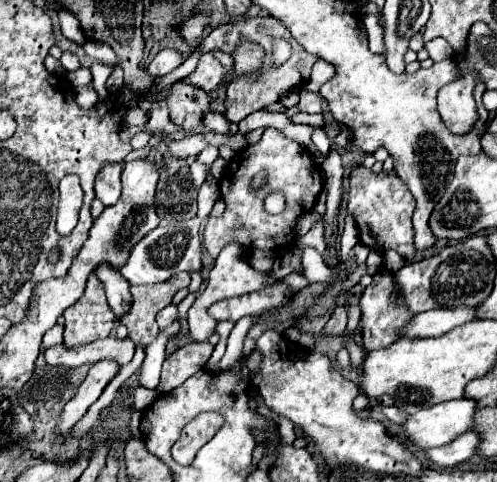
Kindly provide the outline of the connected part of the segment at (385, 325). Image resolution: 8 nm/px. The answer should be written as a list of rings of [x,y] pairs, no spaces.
[[[378,271],[372,277],[372,283],[364,289],[358,303],[360,303],[360,327],[362,327],[360,341],[362,341],[362,349],[366,353],[376,351],[376,349],[386,349],[394,341],[402,339],[404,337],[402,331],[414,317],[408,303],[404,301],[404,295],[398,289],[398,283],[394,281],[392,271]]]

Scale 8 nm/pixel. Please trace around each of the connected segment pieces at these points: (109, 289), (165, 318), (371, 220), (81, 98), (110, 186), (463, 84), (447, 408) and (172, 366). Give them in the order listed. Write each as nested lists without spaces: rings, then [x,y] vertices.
[[[100,263],[94,269],[94,275],[104,283],[108,305],[112,307],[112,311],[116,313],[116,317],[122,317],[122,313],[126,313],[126,309],[130,307],[130,285],[128,285],[128,281],[122,279],[118,269],[110,263]]]
[[[171,303],[157,314],[156,323],[160,325],[160,329],[170,327],[176,321],[176,317],[178,317],[178,311],[176,309],[177,306]]]
[[[352,165],[350,169],[350,191],[348,191],[348,215],[356,221],[360,241],[364,247],[386,253],[396,251],[406,261],[412,261],[416,257],[414,249],[414,229],[412,229],[412,213],[414,213],[414,197],[404,185],[404,181],[392,171],[380,171],[374,173],[370,167],[364,165]]]
[[[84,87],[84,89],[78,89],[75,101],[80,105],[80,107],[82,107],[82,109],[92,109],[92,105],[96,105],[96,103],[98,103],[98,95],[96,95],[96,91],[94,91],[94,89]]]
[[[110,163],[110,165],[104,165],[96,175],[96,183],[94,183],[96,197],[106,207],[114,205],[114,201],[118,201],[118,197],[120,197],[120,189],[122,189],[120,173],[122,173],[122,165]]]
[[[466,75],[438,93],[438,111],[446,127],[454,133],[466,133],[478,120],[476,103],[473,100],[474,77]]]
[[[474,399],[446,401],[410,415],[404,431],[422,449],[442,447],[472,429],[476,409],[478,403]]]
[[[206,341],[204,343],[188,343],[184,347],[180,347],[174,355],[170,355],[164,361],[160,385],[156,387],[156,391],[162,395],[166,391],[176,389],[186,377],[190,377],[198,369],[202,369],[202,363],[208,361],[210,355],[212,355],[212,345]]]

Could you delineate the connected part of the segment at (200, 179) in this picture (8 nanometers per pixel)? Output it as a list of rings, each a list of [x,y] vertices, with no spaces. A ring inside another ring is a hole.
[[[192,163],[192,165],[190,165],[190,175],[192,175],[192,185],[194,185],[196,189],[200,189],[200,187],[204,185],[204,181],[206,181],[206,169],[204,169],[204,165]]]

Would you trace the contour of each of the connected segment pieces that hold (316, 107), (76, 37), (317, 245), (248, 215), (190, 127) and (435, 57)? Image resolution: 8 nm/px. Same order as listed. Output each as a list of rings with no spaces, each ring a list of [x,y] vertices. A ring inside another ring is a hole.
[[[302,91],[298,107],[300,107],[300,111],[304,111],[304,113],[320,113],[320,111],[322,111],[322,97],[320,97],[320,93]]]
[[[62,9],[58,11],[58,17],[60,17],[60,23],[62,23],[62,35],[66,39],[70,39],[72,43],[82,47],[86,43],[86,39],[82,37],[82,31],[78,29],[78,23],[74,21],[74,17],[70,17],[70,13],[62,13]]]
[[[322,221],[314,223],[314,227],[298,239],[298,249],[300,253],[306,249],[306,247],[314,247],[318,253],[324,253],[326,249],[326,243],[324,243],[324,227],[322,227]]]
[[[266,129],[258,143],[236,151],[234,159],[226,167],[220,179],[220,197],[226,203],[226,211],[222,217],[208,219],[202,235],[202,247],[210,257],[218,257],[228,243],[238,243],[248,253],[268,251],[272,255],[282,255],[292,247],[288,239],[292,225],[300,215],[312,211],[322,185],[320,165],[314,155],[306,147],[284,137],[278,129]],[[262,171],[266,171],[266,183],[256,189],[252,181]],[[270,191],[282,191],[286,195],[286,209],[280,215],[270,215],[262,207],[262,201]]]
[[[182,79],[170,87],[166,97],[166,103],[170,107],[170,121],[184,131],[194,131],[202,125],[204,113],[210,111],[212,101],[212,93],[200,87],[192,87]]]
[[[440,37],[428,41],[428,43],[426,43],[426,51],[430,53],[430,59],[432,59],[432,61],[442,61],[442,59],[454,55],[454,51],[450,49],[450,45],[448,45],[444,39],[440,39]]]

